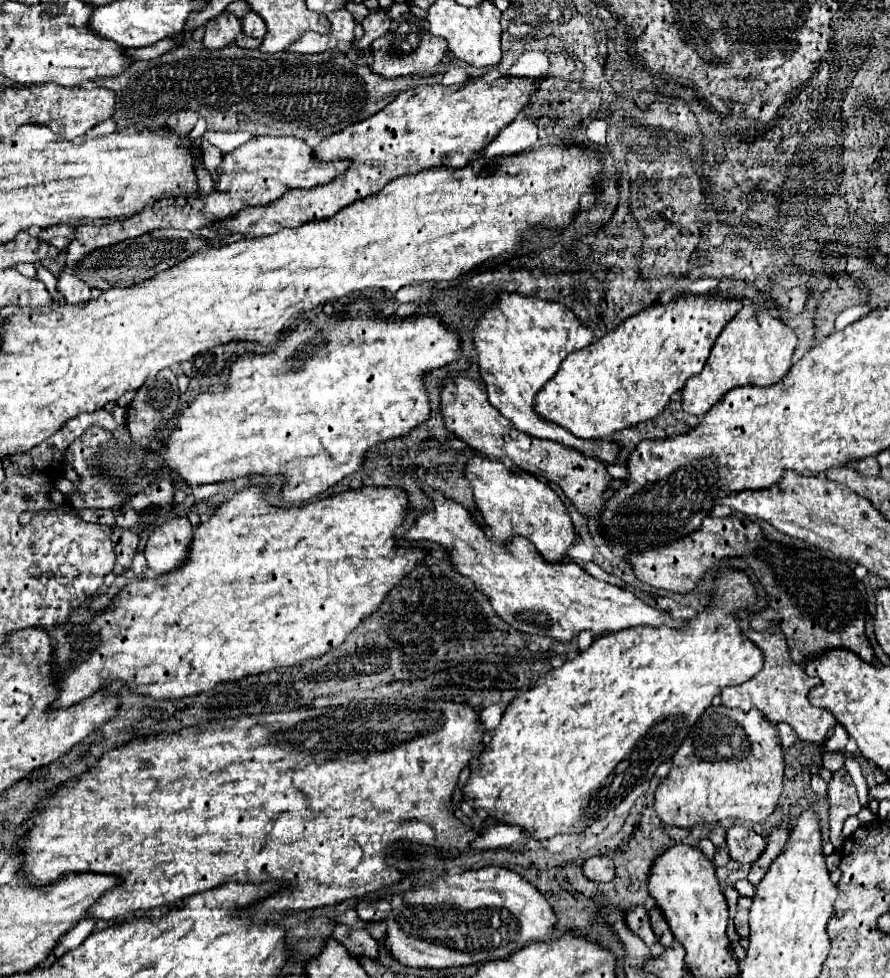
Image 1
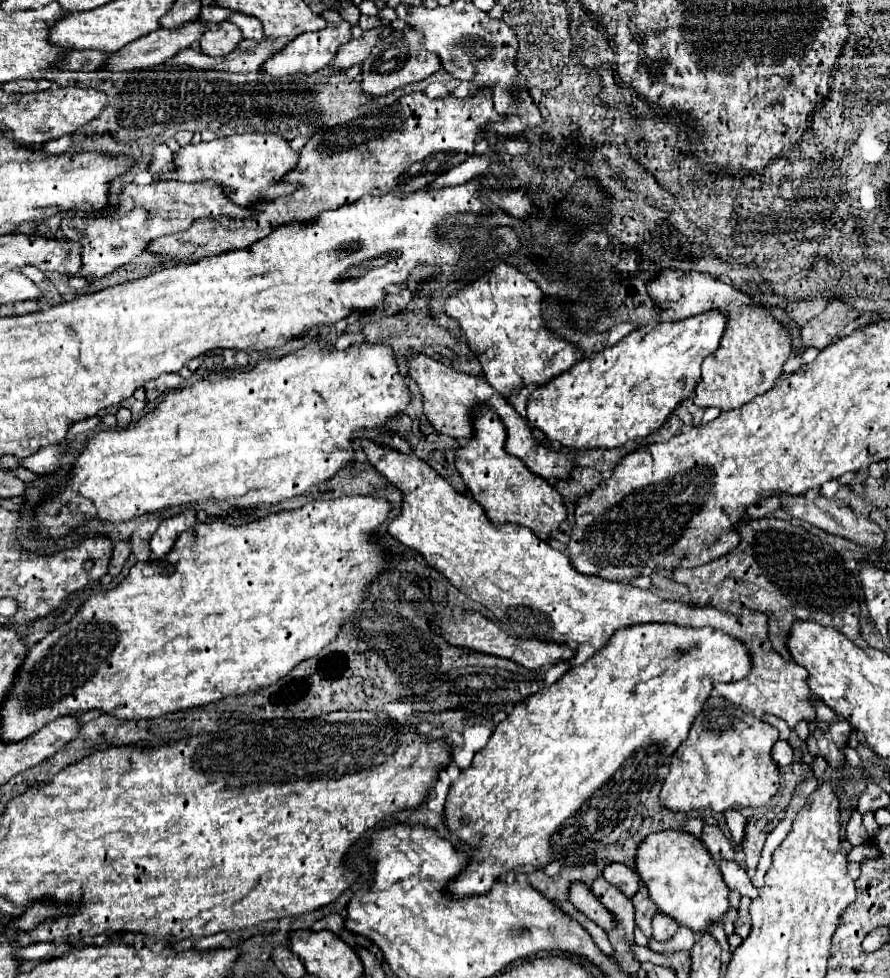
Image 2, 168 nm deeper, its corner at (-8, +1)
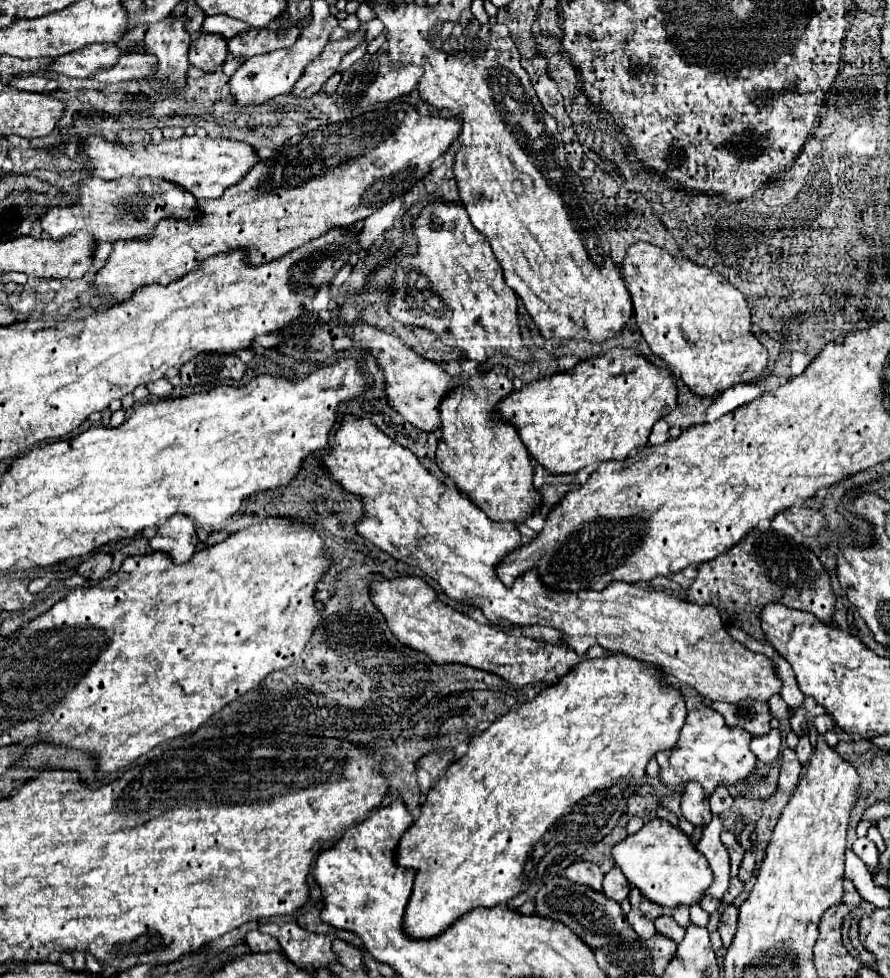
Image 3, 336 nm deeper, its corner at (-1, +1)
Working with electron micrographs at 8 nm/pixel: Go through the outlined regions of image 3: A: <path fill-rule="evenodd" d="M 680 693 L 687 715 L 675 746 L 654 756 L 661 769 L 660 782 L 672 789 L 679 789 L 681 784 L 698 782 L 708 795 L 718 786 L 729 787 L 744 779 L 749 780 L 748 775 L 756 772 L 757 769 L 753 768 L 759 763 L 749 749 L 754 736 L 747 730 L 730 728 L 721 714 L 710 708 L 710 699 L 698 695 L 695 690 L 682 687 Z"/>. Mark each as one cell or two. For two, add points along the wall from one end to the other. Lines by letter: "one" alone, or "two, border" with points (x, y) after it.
A: one

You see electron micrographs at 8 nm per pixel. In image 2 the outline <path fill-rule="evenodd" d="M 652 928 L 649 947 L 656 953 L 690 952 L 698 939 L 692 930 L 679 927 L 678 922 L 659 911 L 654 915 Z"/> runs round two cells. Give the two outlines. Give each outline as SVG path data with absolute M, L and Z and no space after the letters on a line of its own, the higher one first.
M657 911L652 920L652 928L652 938L660 942L666 942L676 935L679 924L673 921L673 918L669 918L666 914Z
M679 927L672 939L660 942L652 938L649 942L649 947L656 953L690 952L697 939L698 936L692 930Z

